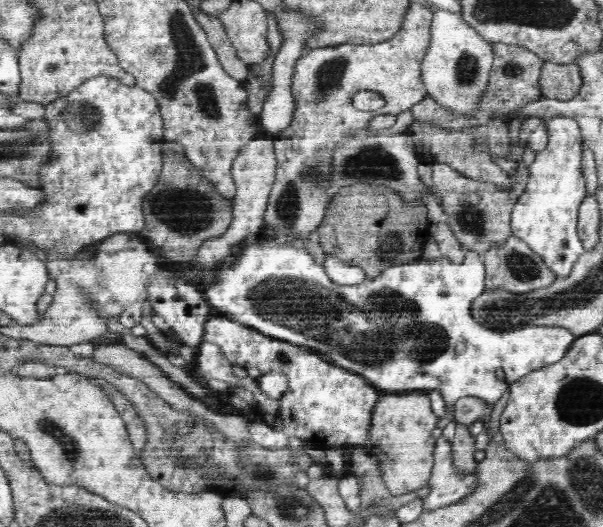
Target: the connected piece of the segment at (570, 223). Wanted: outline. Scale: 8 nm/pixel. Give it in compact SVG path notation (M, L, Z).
M551 116L542 124L548 133L547 148L528 167L529 184L511 212L511 229L514 236L527 242L548 268L556 272L556 279L560 279L572 273L574 264L585 251L577 227L579 207L587 196L581 165L584 138L575 119Z

